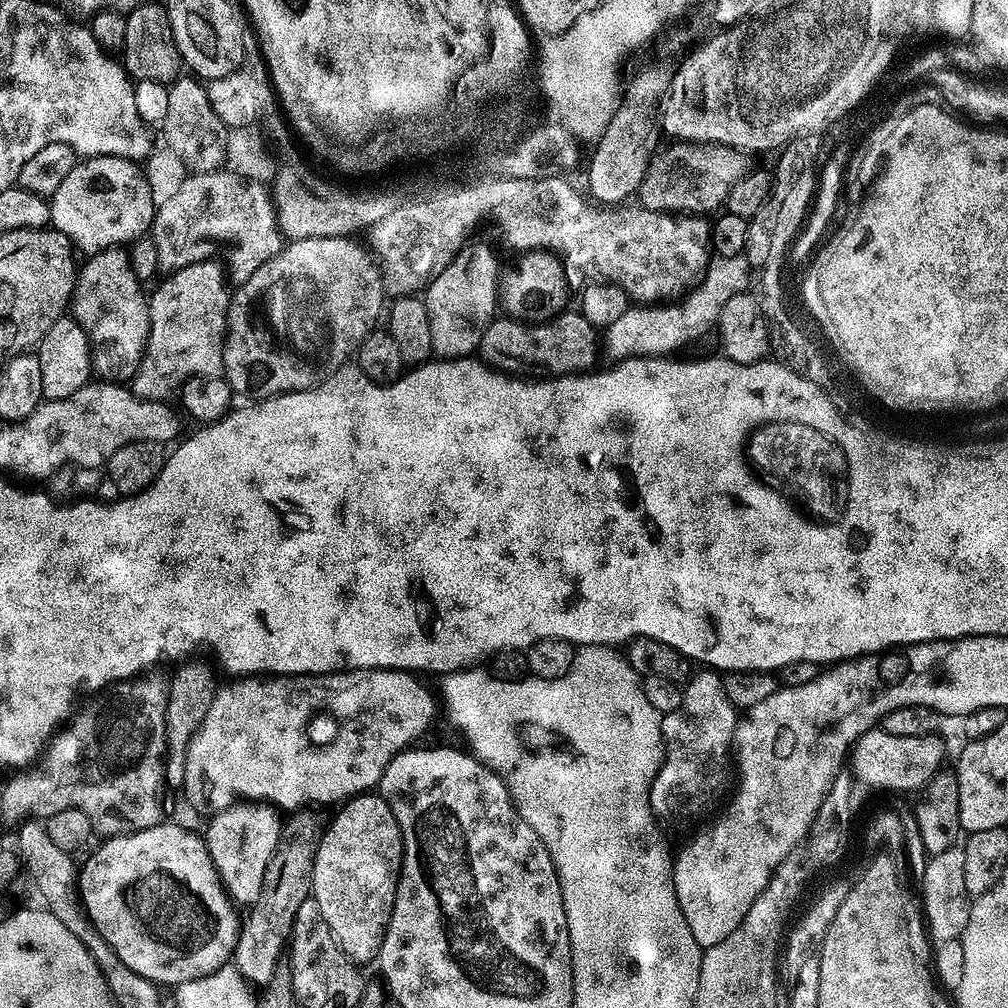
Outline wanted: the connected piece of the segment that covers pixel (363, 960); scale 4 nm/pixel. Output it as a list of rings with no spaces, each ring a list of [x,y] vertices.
[[[379,798],[360,800],[353,803],[348,813],[330,834],[324,846],[324,853],[314,874],[311,899],[315,911],[326,918],[326,926],[334,934],[338,946],[357,966],[365,966],[377,959],[384,941],[384,931],[390,926],[392,907],[396,897],[396,882],[400,874],[400,862],[404,859],[404,843],[394,810],[390,810]]]

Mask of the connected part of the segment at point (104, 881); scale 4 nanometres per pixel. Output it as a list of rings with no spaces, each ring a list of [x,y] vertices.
[[[173,822],[164,824],[160,828],[152,828],[148,832],[143,832],[137,836],[132,836],[128,840],[118,840],[114,844],[101,847],[100,853],[96,856],[96,861],[88,868],[88,885],[83,885],[82,892],[86,897],[86,908],[94,921],[98,934],[109,944],[110,949],[118,956],[120,963],[126,965],[134,974],[141,975],[142,978],[151,980],[157,986],[171,984],[177,986],[190,982],[192,979],[206,978],[207,975],[214,974],[219,968],[227,965],[233,959],[236,951],[236,944],[240,941],[240,930],[247,924],[256,920],[256,910],[251,899],[240,896],[241,889],[234,886],[234,881],[220,864],[220,859],[212,853],[212,847],[208,845],[208,839],[204,837],[203,827],[192,824],[180,824]]]

